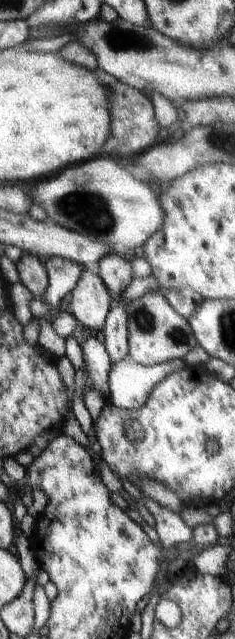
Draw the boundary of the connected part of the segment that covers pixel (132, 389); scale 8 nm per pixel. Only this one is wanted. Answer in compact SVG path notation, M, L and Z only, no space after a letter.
M129 356L111 365L108 403L121 409L144 406L148 394L169 374L186 368L181 358L157 365L141 365Z

